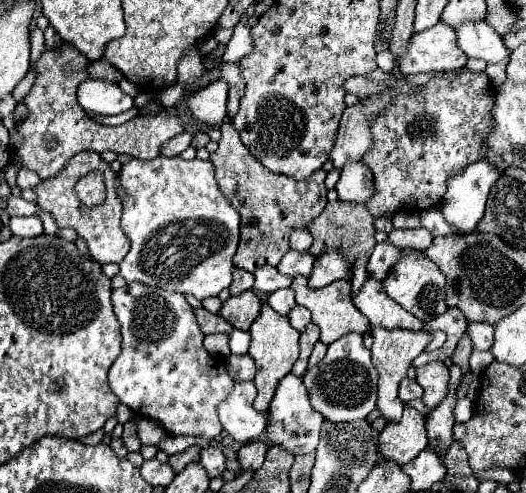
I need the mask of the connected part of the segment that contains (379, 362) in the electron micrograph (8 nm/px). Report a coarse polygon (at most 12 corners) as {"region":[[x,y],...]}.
{"region":[[373,328],[377,410],[399,422],[399,382],[431,340],[429,332]]}

